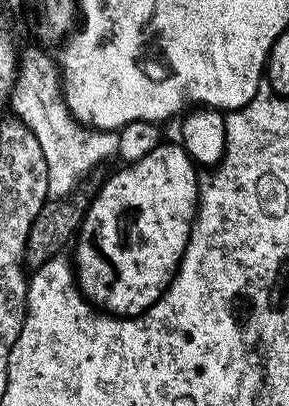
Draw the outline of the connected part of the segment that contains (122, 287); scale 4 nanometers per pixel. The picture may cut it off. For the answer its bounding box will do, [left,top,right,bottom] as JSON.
[67,142,194,322]

